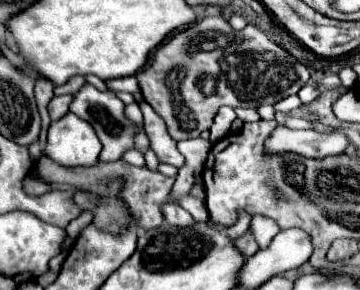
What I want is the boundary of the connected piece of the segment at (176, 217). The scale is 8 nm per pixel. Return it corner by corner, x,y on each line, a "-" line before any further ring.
166,202
162,206
162,210
164,210
164,218
168,224
174,224
174,226
192,226
194,224
194,218
186,210
182,210
178,204

